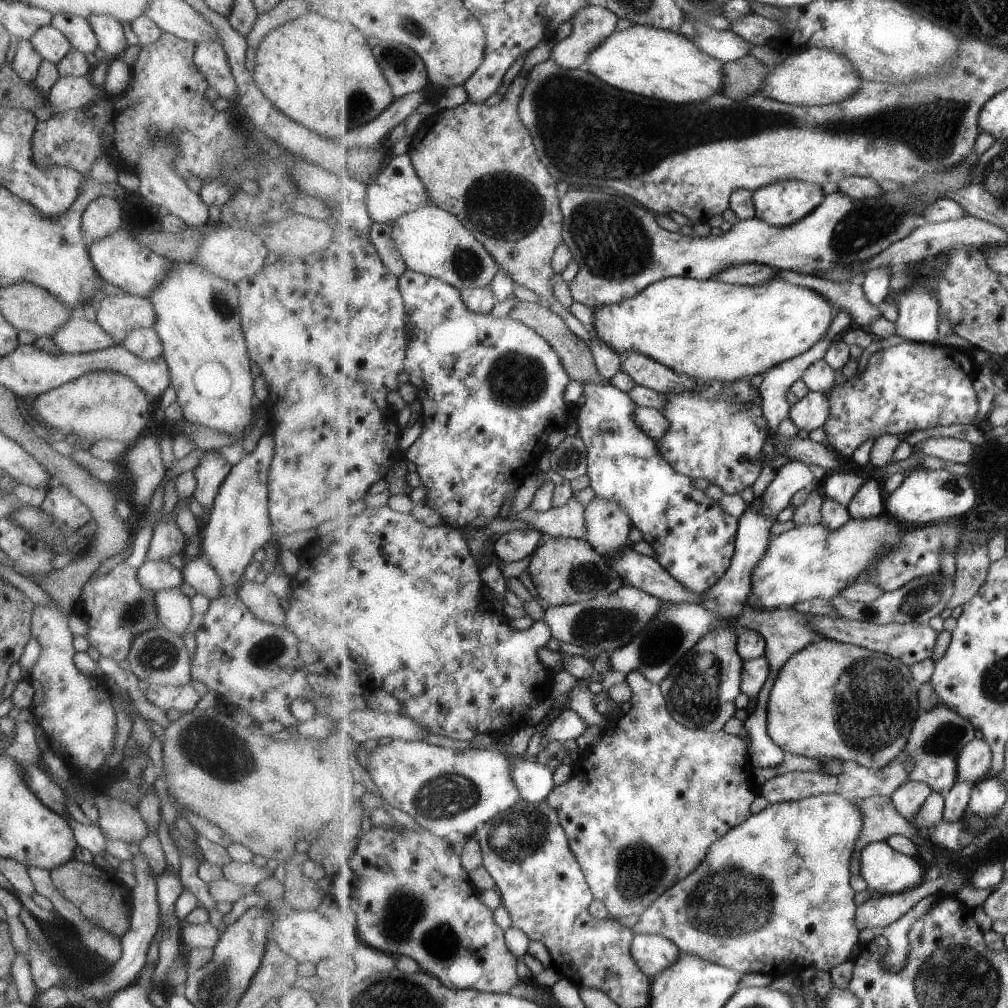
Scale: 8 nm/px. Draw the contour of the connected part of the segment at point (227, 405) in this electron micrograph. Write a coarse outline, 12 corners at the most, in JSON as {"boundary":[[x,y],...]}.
{"boundary":[[170,261],[147,299],[188,423],[247,434],[239,292]]}

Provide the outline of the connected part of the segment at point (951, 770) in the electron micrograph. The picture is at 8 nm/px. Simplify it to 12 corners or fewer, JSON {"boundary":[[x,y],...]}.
{"boundary":[[945,703],[916,721],[906,748],[911,780],[950,792],[958,761],[978,736]]}

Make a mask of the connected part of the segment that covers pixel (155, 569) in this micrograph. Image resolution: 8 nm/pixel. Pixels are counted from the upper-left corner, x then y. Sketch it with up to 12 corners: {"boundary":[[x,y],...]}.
{"boundary":[[148,561],[138,582],[152,594],[180,587],[182,571],[168,561]]}

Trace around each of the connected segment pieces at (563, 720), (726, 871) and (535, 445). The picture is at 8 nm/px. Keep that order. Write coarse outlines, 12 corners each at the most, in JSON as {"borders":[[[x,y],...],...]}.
{"borders":[[[564,708],[544,737],[567,743],[580,738],[590,723],[574,709]],[[836,793],[732,829],[634,927],[773,978],[860,942]],[[401,276],[423,503],[468,537],[572,422],[528,324]]]}

